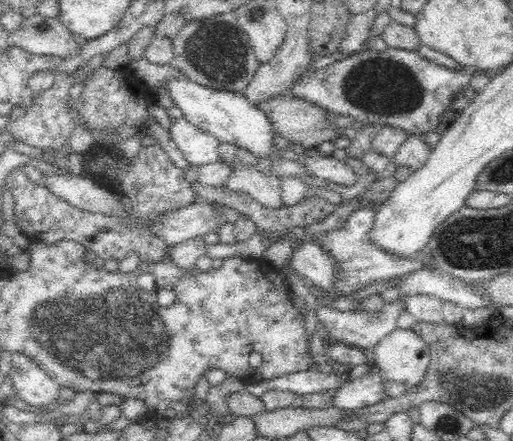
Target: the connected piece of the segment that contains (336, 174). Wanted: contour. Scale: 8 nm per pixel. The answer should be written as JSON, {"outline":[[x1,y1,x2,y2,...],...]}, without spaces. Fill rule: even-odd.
{"outline":[[316,147,313,149,315,149,313,155,309,152,299,155,300,163,309,170,311,176,345,187,353,187,358,182,355,173,346,164,331,155,319,152]]}

